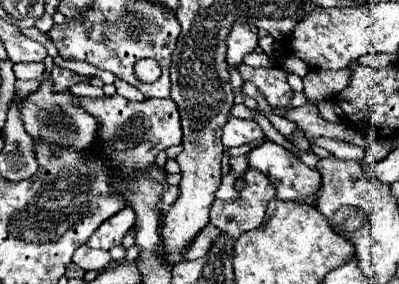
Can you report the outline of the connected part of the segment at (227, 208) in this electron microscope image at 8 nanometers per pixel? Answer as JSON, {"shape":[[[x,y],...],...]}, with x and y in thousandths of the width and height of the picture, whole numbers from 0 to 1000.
{"shape":[[[634,592],[609,606],[609,669],[584,711],[539,704],[529,725],[529,789],[594,845],[609,817],[659,789],[669,718],[689,697],[689,662],[664,613],[639,613]]]}

